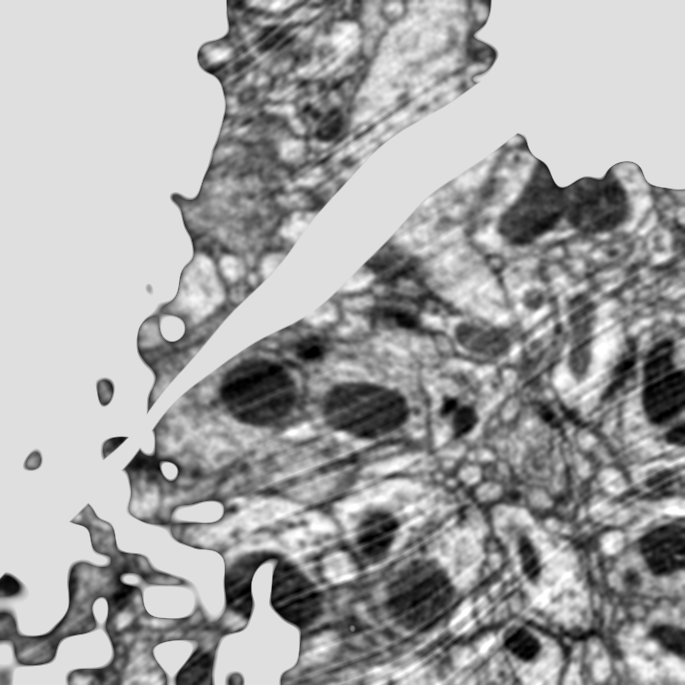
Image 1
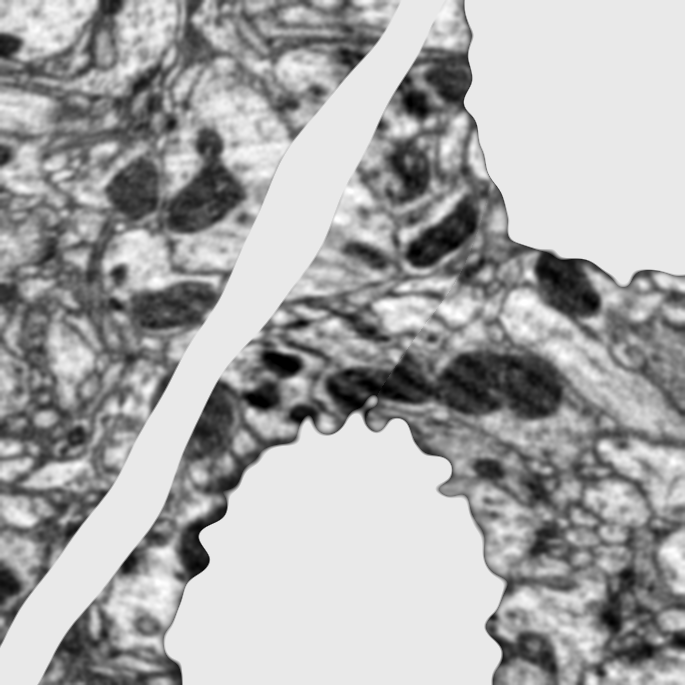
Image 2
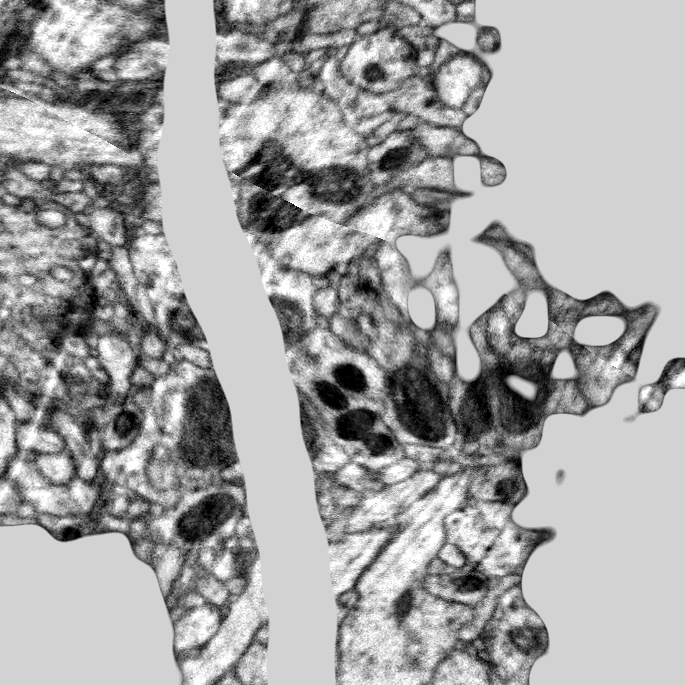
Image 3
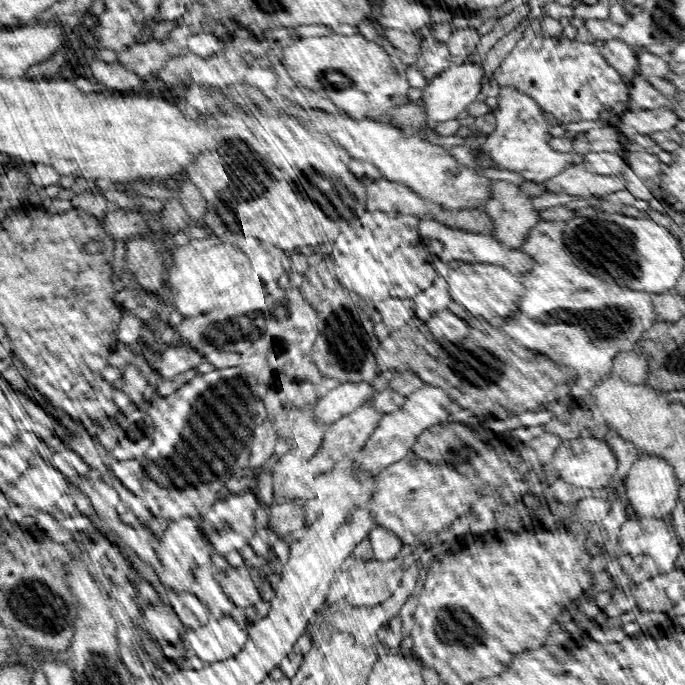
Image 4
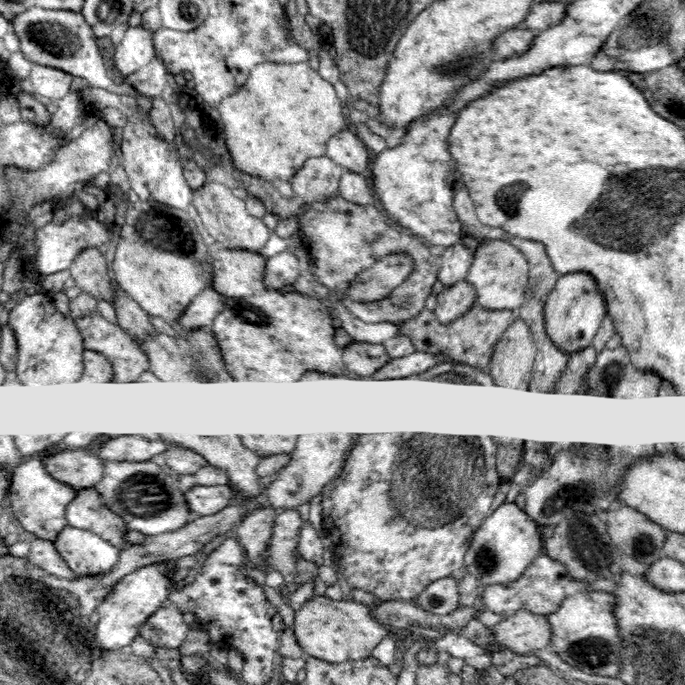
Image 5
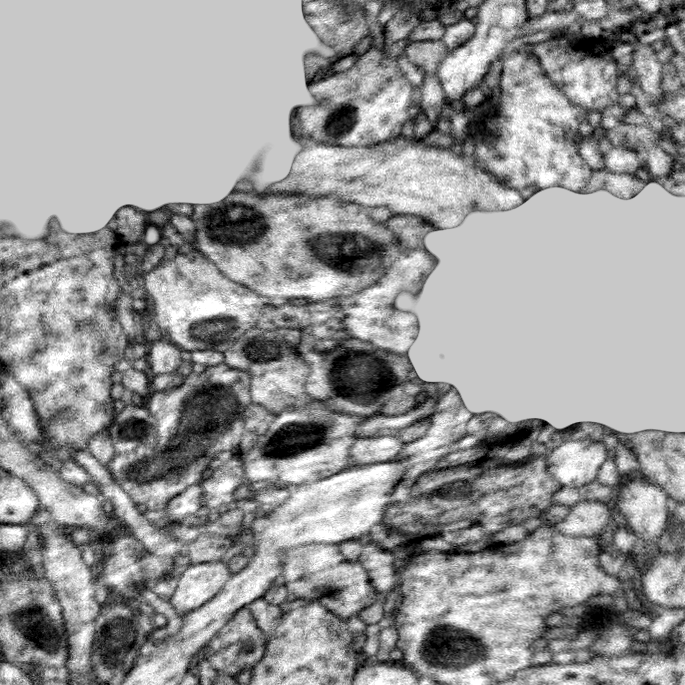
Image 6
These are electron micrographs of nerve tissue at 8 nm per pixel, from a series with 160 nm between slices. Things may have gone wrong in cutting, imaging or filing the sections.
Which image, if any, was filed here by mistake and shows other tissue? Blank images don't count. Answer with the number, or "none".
5

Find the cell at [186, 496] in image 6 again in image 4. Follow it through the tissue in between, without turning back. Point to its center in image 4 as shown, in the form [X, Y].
[186, 542]

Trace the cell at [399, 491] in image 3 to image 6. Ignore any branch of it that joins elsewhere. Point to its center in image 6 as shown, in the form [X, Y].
[377, 449]

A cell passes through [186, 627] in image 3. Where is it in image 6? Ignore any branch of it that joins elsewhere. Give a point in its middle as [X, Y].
[200, 583]

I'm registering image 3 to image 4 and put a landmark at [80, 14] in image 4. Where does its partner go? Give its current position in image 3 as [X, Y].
[25, 21]

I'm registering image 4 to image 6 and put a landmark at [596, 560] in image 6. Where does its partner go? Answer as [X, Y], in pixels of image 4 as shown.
[597, 557]

